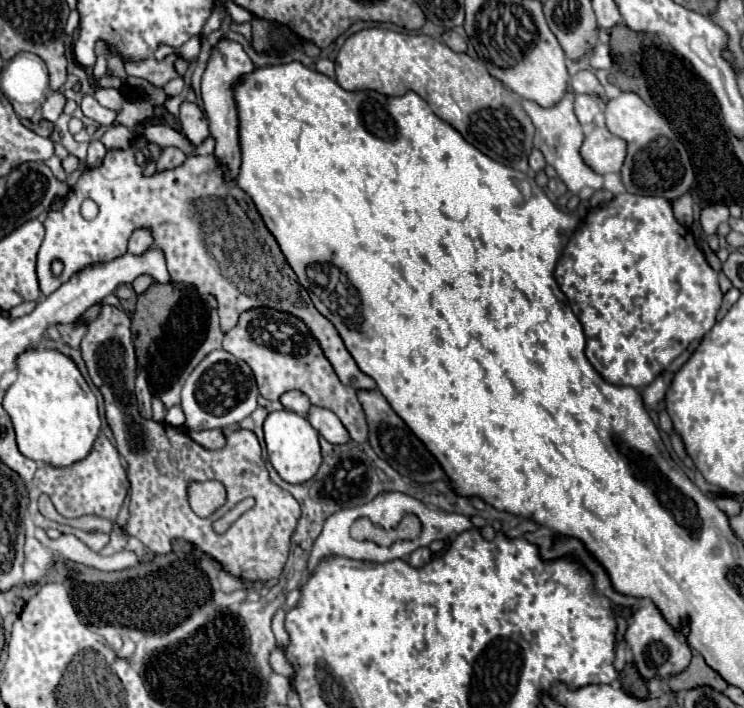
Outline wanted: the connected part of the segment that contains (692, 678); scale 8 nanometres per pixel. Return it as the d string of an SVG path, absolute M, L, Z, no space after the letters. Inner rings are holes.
M695 652L691 664L679 674L669 680L669 690L679 692L679 690L693 690L695 686L711 686L713 690L723 692L727 688L725 680L719 678L717 672L713 672L705 660Z

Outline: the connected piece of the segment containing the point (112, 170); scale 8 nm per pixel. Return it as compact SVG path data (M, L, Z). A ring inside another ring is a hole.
M139 136L125 150L109 150L101 166L87 168L79 176L65 196L63 208L47 212L43 222L45 240L37 254L41 294L53 294L63 282L87 266L123 256L127 252L129 236L139 228L147 228L155 246L165 254L171 278L195 286L199 294L215 296L219 302L223 334L237 326L241 312L259 306L295 314L295 318L303 320L311 330L325 358L331 362L335 374L345 386L355 390L375 388L375 382L357 368L333 324L313 306L307 290L299 284L297 274L287 264L277 240L267 230L249 194L245 194L237 182L225 178L227 170L219 166L219 160L213 154L187 156L187 160L177 168L145 176L135 154L149 144L151 142L145 136ZM87 198L93 198L99 206L99 214L93 220L85 220L79 210ZM55 258L65 264L59 278L49 270Z

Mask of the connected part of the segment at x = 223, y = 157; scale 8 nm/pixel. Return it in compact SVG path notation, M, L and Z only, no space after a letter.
M225 40L219 42L219 46L213 50L211 60L207 64L207 70L201 80L201 96L209 120L209 132L215 138L215 156L229 168L229 178L235 178L239 174L241 166L241 146L239 146L239 110L235 106L235 82L243 78L243 74L251 74L255 70L249 56L243 52L241 44Z

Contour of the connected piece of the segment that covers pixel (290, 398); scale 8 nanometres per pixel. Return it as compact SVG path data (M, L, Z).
M289 390L287 394L283 394L283 396L279 398L279 402L281 402L287 410L297 412L297 414L301 414L301 416L305 416L307 410L309 410L309 406L311 406L309 398L307 398L303 392L299 392L299 390Z

